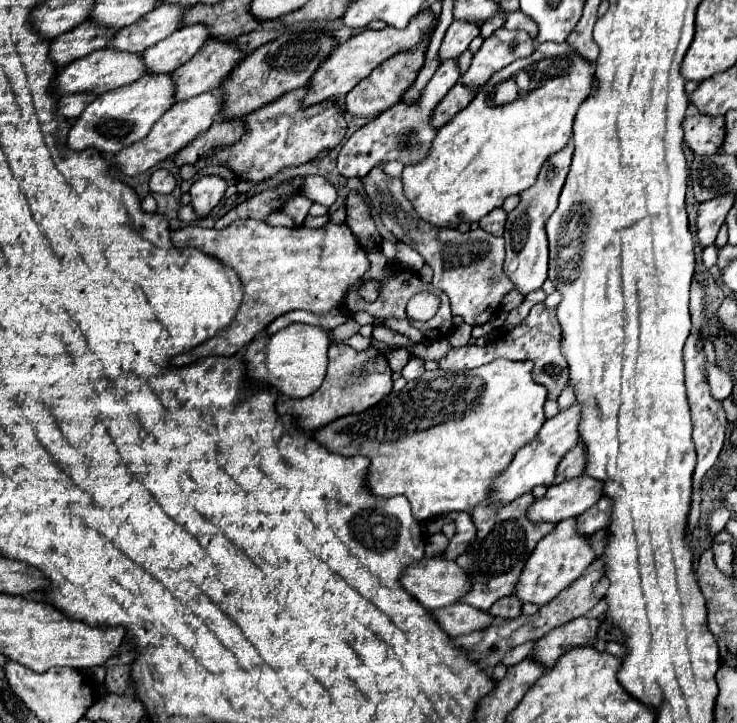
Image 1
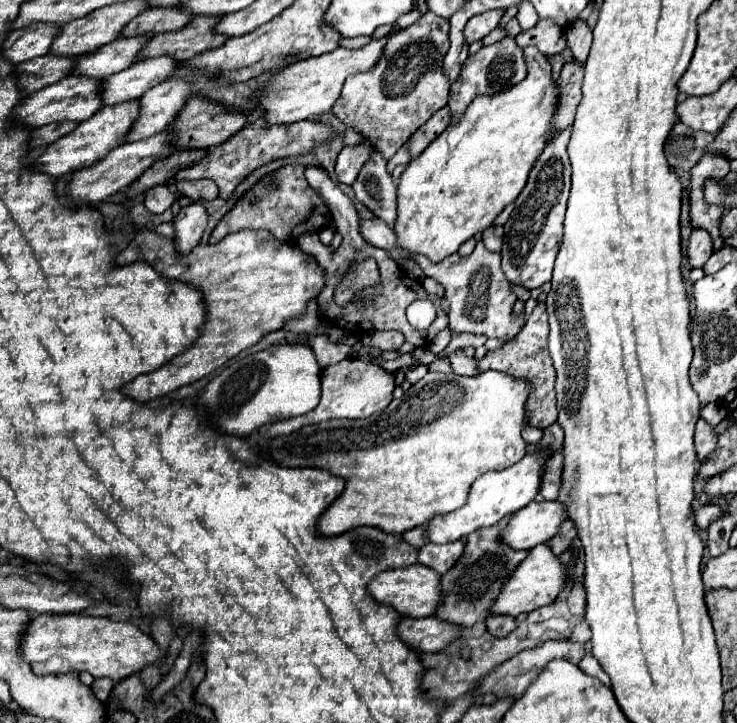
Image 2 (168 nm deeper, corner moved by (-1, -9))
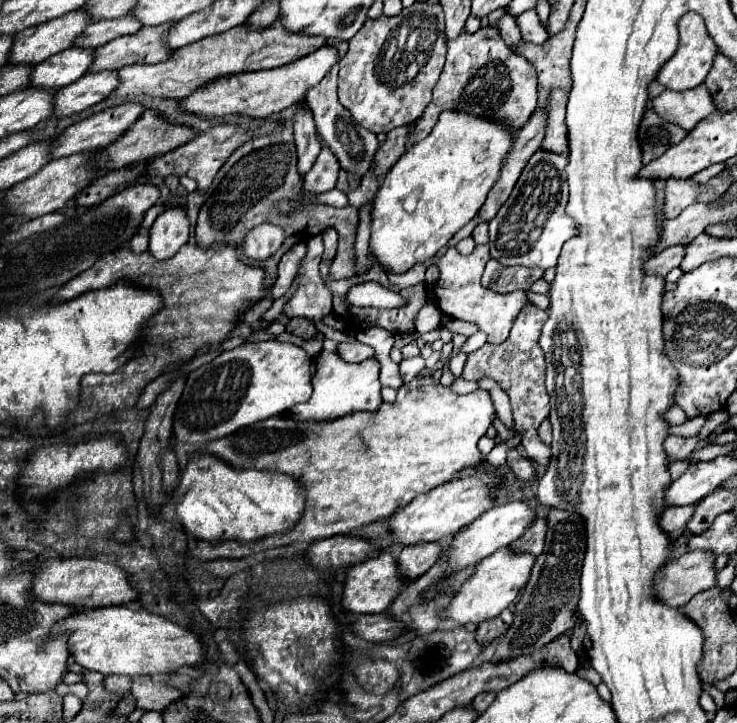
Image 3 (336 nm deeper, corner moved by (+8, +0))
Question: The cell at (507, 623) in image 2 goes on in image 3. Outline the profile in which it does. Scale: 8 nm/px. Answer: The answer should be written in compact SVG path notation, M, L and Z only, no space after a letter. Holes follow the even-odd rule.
M491 618L491 620L483 620L477 624L477 640L479 642L491 642L495 638L499 638L509 626L501 620L501 618Z

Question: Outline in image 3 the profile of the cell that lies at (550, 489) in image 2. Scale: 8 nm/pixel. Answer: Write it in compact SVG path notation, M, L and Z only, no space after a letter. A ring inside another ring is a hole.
M511 450L511 452L509 452L507 462L511 464L511 470L515 472L517 478L521 478L521 480L535 480L535 478L537 478L537 470L535 470L533 460L523 458L517 450Z

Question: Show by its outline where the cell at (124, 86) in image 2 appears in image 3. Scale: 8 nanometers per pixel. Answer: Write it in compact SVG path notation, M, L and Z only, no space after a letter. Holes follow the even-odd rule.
M101 70L101 72L87 72L77 82L63 86L57 92L55 100L55 116L71 116L75 112L87 110L89 106L105 100L113 94L113 90L119 86L119 74L117 70Z

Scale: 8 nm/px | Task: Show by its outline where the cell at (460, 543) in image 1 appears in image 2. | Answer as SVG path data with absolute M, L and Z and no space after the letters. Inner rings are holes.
M454 541L454 543L446 543L446 545L426 543L418 551L418 561L422 565L434 569L436 573L444 575L456 563L456 559L462 555L462 551L464 551L464 541Z

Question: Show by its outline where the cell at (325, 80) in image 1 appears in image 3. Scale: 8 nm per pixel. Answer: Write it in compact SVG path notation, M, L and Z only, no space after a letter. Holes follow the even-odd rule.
M327 44L317 48L315 52L285 64L281 68L271 70L259 70L259 72L243 72L235 76L223 76L217 80L211 80L211 84L201 86L195 90L189 98L183 98L183 110L201 114L207 118L213 116L227 116L227 114L245 114L251 118L269 118L271 114L277 114L293 104L299 104L305 100L307 90L321 82L321 78L339 62L339 52L335 46Z

